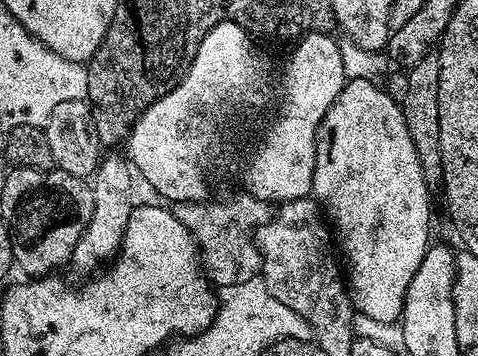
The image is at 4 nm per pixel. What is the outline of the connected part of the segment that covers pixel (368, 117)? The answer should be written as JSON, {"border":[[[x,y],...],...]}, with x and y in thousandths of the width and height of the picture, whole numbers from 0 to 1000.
{"border":[[[726,225],[661,376],[653,553],[695,635],[705,685],[715,685],[732,843],[755,888],[787,896],[787,907],[826,907],[839,893],[847,820],[904,685],[900,542],[904,531],[887,503],[870,413],[862,413],[862,388],[854,382],[839,292],[797,236]]]}

